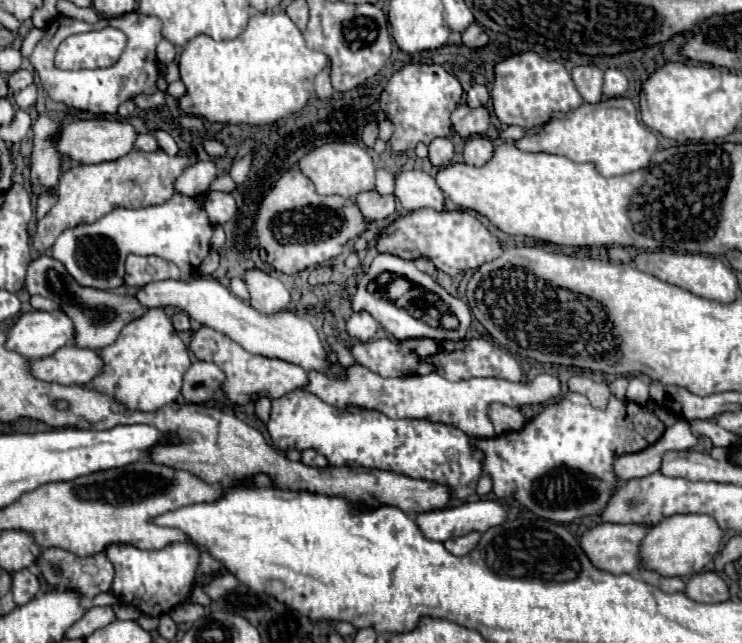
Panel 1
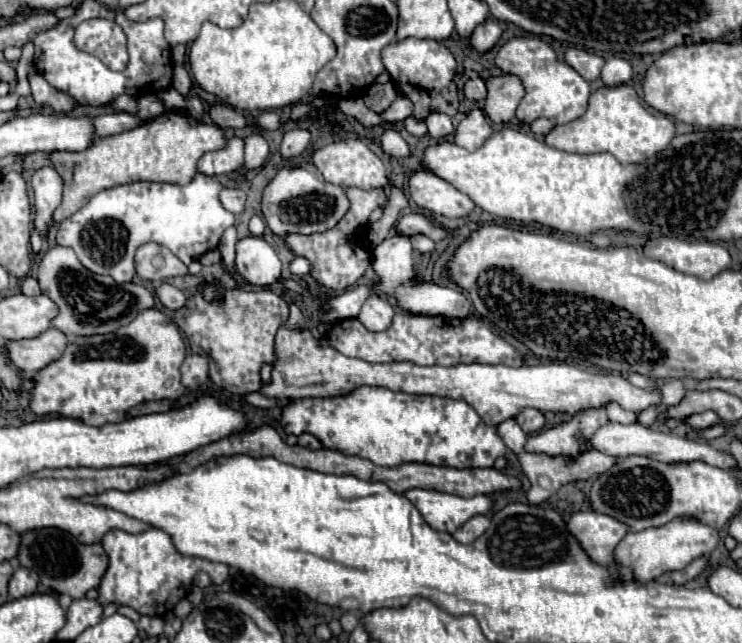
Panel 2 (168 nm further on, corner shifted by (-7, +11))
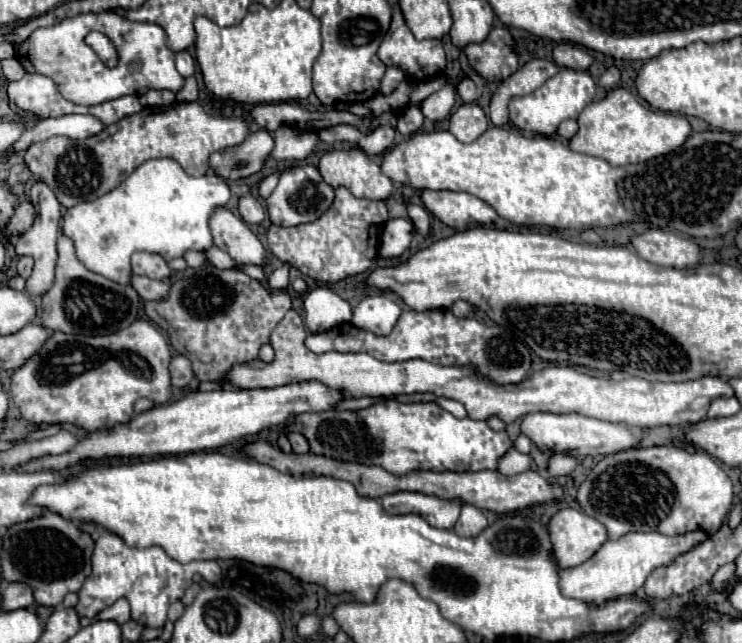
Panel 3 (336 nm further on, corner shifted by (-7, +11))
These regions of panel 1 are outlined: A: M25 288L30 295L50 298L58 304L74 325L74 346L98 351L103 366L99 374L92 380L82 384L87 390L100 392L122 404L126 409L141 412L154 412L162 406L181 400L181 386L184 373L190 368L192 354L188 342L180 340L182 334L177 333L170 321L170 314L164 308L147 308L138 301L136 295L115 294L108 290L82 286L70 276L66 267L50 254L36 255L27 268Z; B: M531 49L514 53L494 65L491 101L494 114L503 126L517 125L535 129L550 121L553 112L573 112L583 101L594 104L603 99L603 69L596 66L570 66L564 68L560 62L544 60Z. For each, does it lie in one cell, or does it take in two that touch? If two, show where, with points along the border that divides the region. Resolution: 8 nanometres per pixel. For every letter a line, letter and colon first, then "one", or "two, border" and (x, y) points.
A: two, border (149, 309), (142, 315), (130, 320), (118, 332), (118, 335), (111, 343), (98, 351)
B: two, border (570, 68), (569, 74), (571, 79), (583, 100)

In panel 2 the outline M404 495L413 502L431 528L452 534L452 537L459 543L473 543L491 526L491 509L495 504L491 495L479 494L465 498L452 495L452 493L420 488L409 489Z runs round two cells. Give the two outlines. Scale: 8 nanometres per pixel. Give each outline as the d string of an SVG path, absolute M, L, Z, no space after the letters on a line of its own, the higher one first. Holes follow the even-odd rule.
M414 488L404 495L413 502L431 528L449 534L472 517L491 515L495 504L491 495L482 494L465 498L452 493Z
M477 515L459 526L459 528L452 533L452 537L456 539L456 541L459 541L459 543L473 543L473 541L481 537L481 534L485 533L485 530L488 530L490 526L491 515Z

